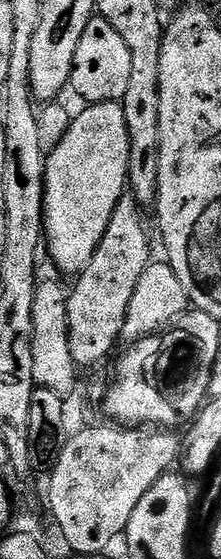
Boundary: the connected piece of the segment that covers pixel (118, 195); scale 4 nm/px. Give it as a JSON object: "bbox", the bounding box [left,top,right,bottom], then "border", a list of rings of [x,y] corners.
{"bbox":[43,102,129,277],"border":[[[120,102],[95,103],[84,109],[72,116],[67,133],[45,160],[43,243],[47,251],[49,247],[52,266],[70,277],[80,275],[91,257],[95,257],[95,249],[99,249],[99,241],[107,233],[111,213],[115,213],[115,205],[126,194],[129,181],[129,134],[124,106]]]}

